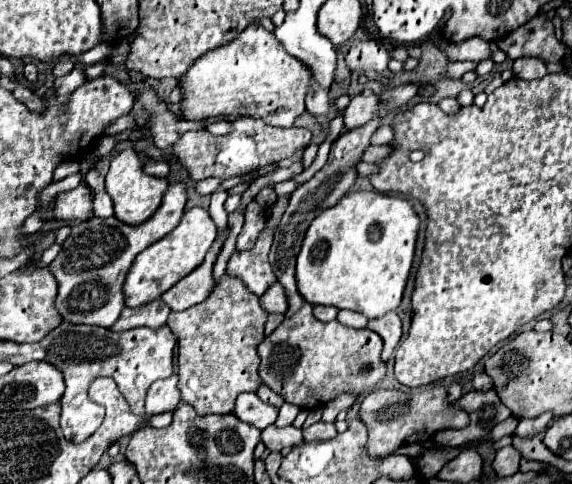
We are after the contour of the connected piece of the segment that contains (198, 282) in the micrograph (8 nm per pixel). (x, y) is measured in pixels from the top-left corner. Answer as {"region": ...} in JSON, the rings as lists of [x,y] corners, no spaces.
{"region":[[[216,240],[210,250],[210,254],[206,254],[202,266],[198,266],[198,270],[194,270],[194,274],[188,274],[186,278],[182,278],[176,286],[172,286],[168,292],[162,294],[162,300],[172,308],[172,310],[186,310],[202,300],[208,298],[208,294],[214,288],[212,282],[212,266],[216,262],[218,252],[222,250],[222,240]]]}

